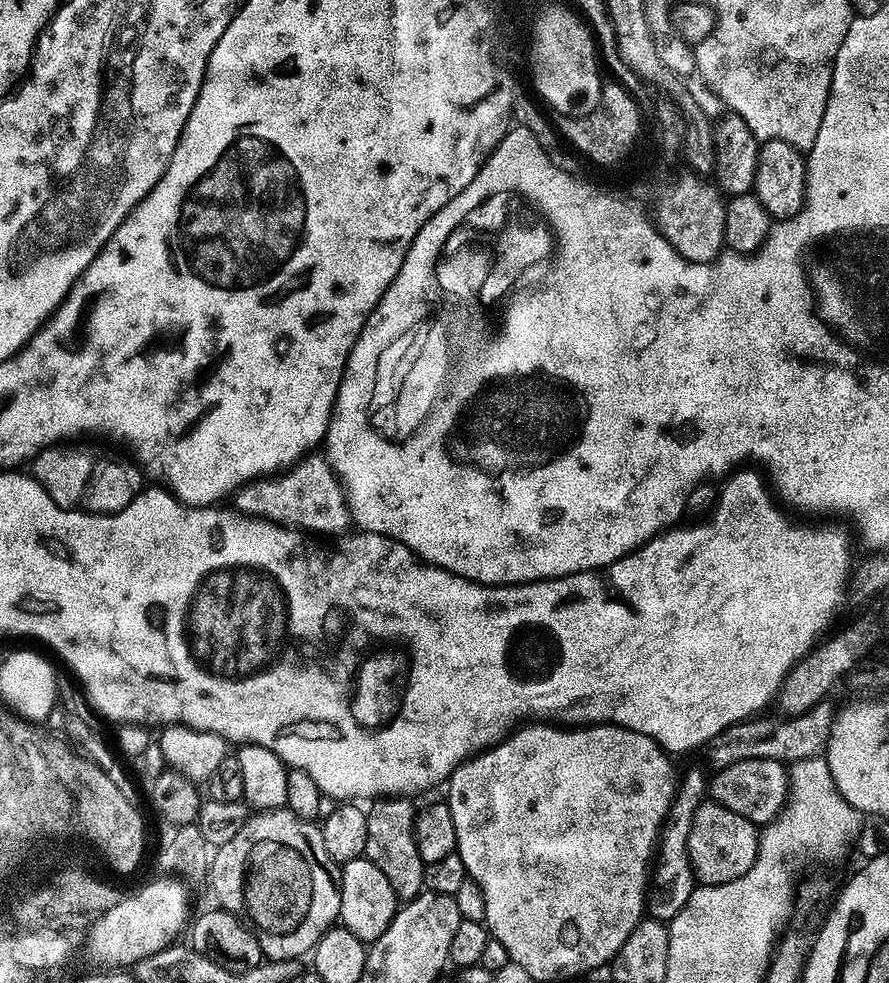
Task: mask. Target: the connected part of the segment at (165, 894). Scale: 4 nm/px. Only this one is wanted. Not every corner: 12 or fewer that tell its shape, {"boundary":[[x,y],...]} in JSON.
{"boundary":[[183,879],[139,885],[97,929],[100,948],[133,966],[189,923]]}

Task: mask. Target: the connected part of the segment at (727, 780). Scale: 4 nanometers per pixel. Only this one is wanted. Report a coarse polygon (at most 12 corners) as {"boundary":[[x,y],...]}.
{"boundary":[[750,758],[710,780],[717,804],[767,826],[783,811],[790,772]]}

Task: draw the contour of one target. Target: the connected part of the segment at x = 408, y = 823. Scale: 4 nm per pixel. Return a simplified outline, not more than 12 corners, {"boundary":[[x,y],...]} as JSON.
{"boundary":[[403,796],[367,809],[364,856],[397,901],[425,891],[417,805]]}

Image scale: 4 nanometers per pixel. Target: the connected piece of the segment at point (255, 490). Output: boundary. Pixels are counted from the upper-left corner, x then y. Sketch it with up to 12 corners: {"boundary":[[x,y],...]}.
{"boundary":[[323,455],[236,488],[235,511],[282,529],[346,531],[344,485]]}

